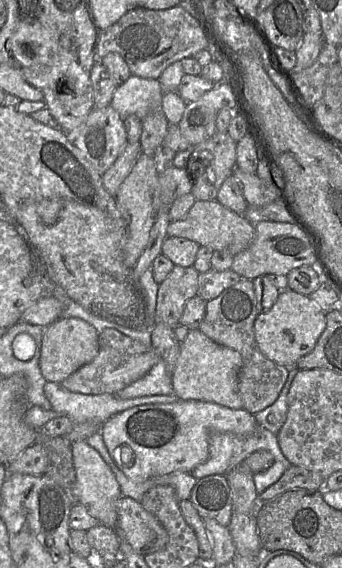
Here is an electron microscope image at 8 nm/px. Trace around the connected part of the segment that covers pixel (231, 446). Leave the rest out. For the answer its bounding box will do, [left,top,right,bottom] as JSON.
[191,426,292,479]

